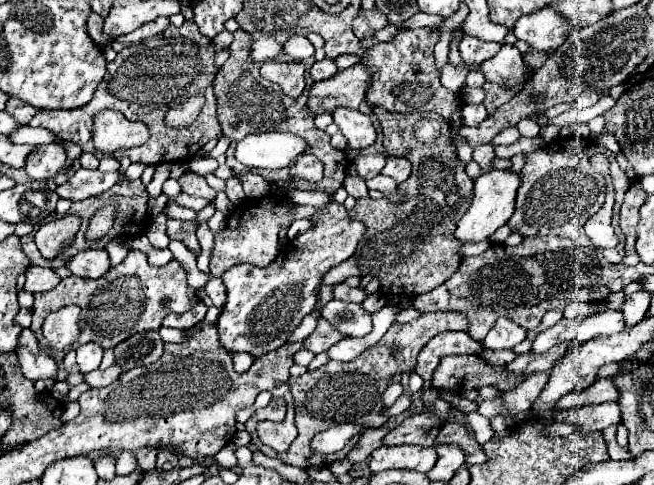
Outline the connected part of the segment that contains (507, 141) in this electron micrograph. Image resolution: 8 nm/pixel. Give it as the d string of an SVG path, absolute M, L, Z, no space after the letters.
M515 127L511 129L505 129L501 133L497 133L493 139L491 139L491 145L511 145L519 139L519 131Z

